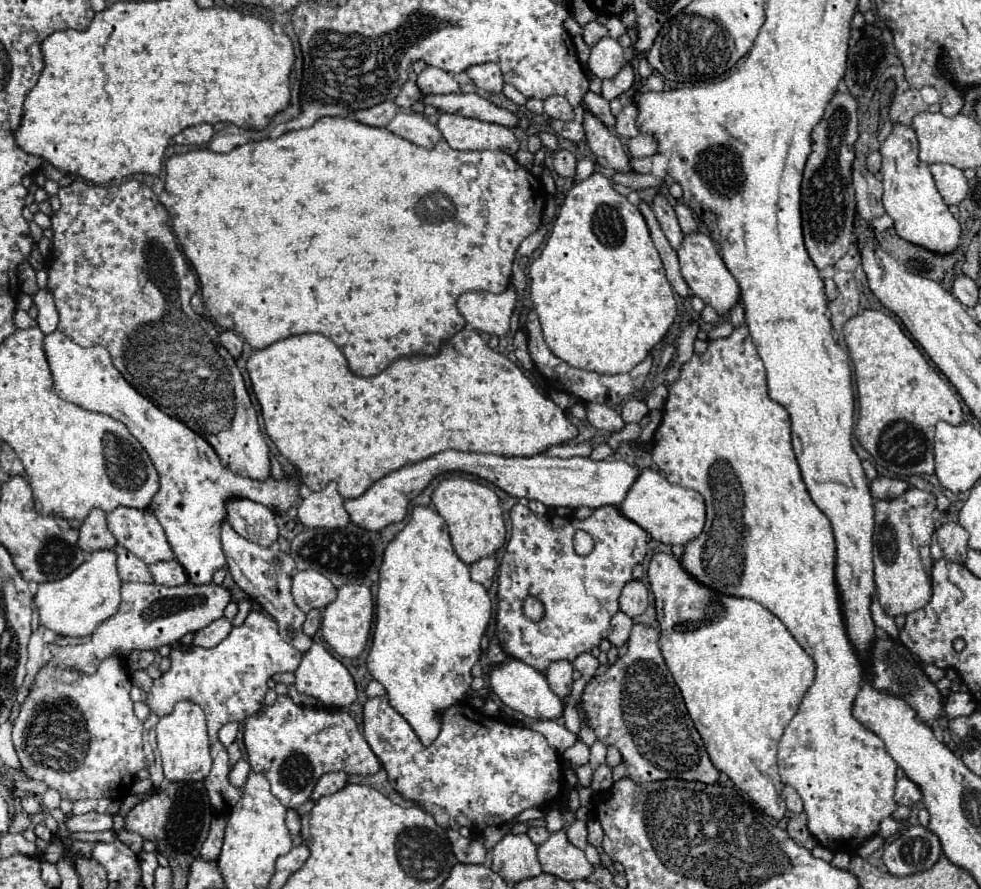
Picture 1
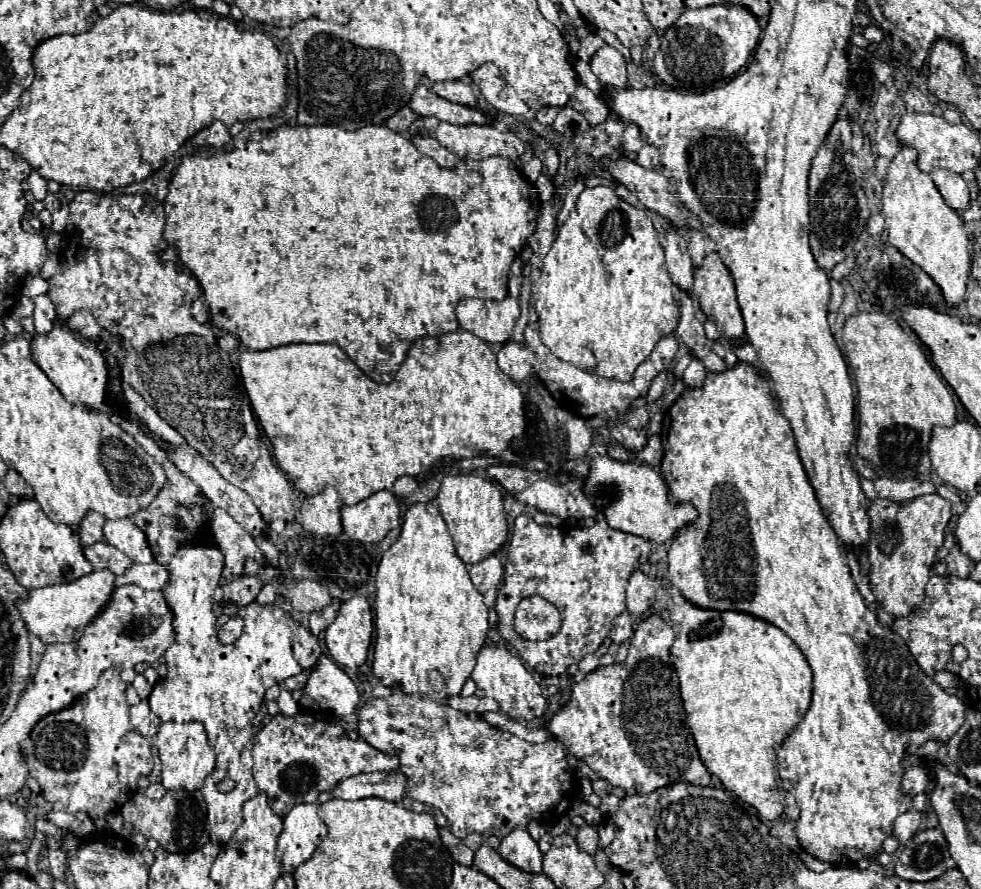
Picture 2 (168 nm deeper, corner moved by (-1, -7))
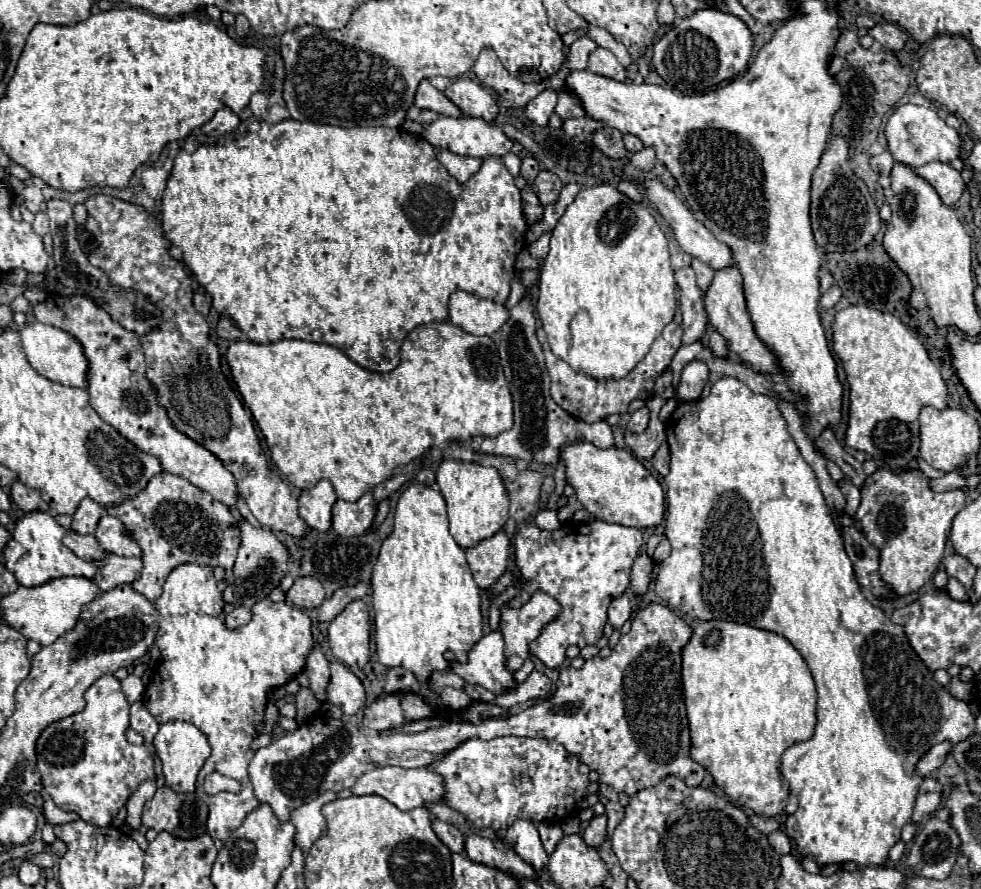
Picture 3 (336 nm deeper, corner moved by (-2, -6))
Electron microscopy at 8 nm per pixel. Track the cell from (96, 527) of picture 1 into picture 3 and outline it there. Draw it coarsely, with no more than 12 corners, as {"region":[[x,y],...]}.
{"region":[[82,499],[72,513],[72,529],[92,535],[104,509]]}

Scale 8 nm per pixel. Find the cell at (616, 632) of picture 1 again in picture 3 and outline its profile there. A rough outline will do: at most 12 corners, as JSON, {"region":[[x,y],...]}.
{"region":[[618,595],[608,607],[608,621],[620,629],[630,619],[628,595]]}

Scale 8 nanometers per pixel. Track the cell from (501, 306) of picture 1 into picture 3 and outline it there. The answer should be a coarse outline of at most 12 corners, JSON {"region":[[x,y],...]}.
{"region":[[454,291],[450,321],[472,335],[494,335],[504,305]]}

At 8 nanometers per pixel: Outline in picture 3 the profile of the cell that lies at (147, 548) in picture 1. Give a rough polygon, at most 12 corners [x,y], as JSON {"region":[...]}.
{"region":[[102,515],[94,535],[100,547],[122,557],[140,557],[120,519]]}

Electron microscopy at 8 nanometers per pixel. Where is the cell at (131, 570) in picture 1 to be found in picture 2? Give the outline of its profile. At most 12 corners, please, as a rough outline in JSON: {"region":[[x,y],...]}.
{"region":[[107,542],[85,548],[93,568],[105,568],[115,578],[127,572],[127,556]]}

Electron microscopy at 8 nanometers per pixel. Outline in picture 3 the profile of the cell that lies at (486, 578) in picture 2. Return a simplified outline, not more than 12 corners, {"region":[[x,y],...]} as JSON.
{"region":[[504,529],[466,549],[476,585],[494,585],[506,571]]}

